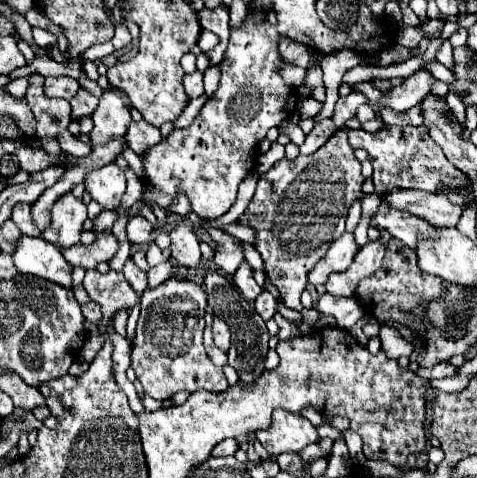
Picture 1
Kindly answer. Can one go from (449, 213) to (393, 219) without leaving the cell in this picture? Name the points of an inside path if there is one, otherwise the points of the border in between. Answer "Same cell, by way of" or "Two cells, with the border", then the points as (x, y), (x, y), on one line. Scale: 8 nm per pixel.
Two cells, with the border (382, 201), (388, 202), (399, 210), (406, 210), (412, 215), (424, 218), (434, 227), (437, 227)

